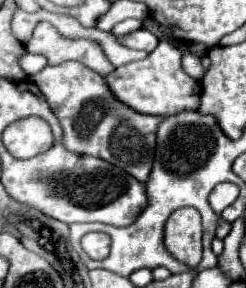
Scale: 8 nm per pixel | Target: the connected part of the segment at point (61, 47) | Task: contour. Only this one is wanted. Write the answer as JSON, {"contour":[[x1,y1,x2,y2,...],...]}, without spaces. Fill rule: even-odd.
{"contour":[[40,23,34,29,32,39,26,43,28,53,38,53,48,59,48,65,60,65,64,61,80,61,88,69,108,75,114,71,102,49,88,39,66,39,52,25]]}

